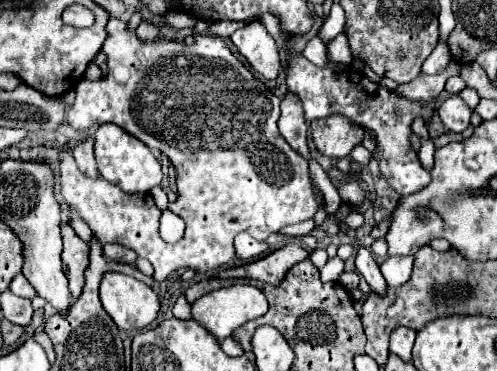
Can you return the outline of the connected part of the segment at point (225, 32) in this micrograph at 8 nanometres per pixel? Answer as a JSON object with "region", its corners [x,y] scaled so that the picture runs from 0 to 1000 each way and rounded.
{"region":[[[435,57],[435,62],[427,62],[419,73],[419,89],[423,94],[439,94],[439,100],[463,100],[475,78],[491,73],[495,62],[499,57],[483,57],[483,62],[475,62],[475,57]]]}

